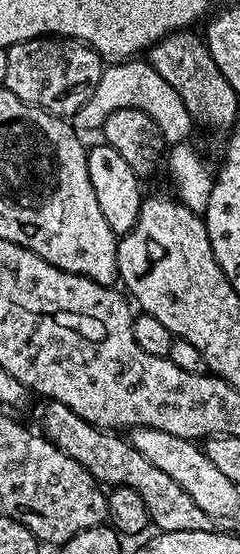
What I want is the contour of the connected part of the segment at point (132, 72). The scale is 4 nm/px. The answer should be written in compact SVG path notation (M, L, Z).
M143 58L124 59L121 62L106 65L92 96L78 109L78 112L70 115L69 121L80 134L93 130L97 132L102 129L109 115L125 107L144 111L154 119L162 130L164 143L171 146L186 141L191 129L195 126L188 114L188 109L184 106L184 101L176 90Z

